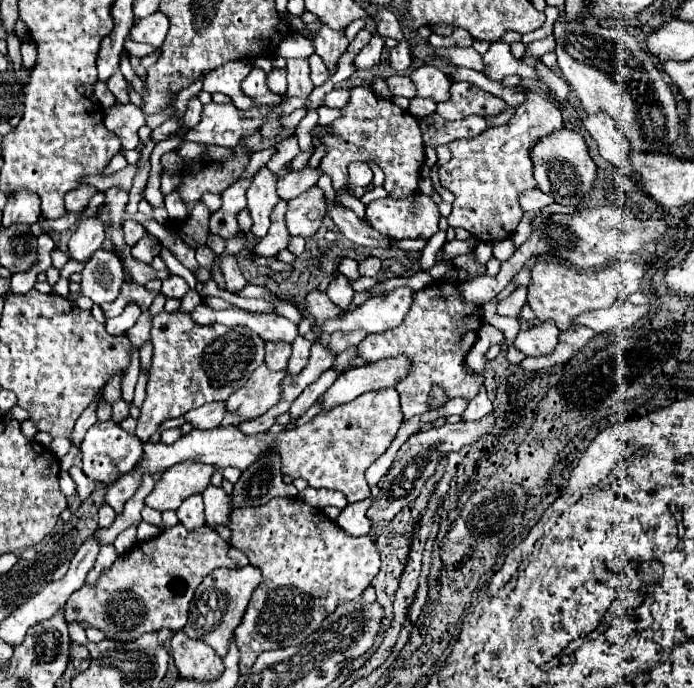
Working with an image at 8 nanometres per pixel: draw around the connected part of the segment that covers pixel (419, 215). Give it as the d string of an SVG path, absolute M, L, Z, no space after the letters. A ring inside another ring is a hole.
M417 193L411 195L411 199L381 199L381 201L373 201L367 205L367 221L371 223L373 229L377 229L379 233L387 235L387 237L395 237L395 239L431 239L439 227L439 207L433 203L433 199L429 195Z

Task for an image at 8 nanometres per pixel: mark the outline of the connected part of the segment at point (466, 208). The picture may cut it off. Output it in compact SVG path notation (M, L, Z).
M525 91L525 101L513 119L499 127L489 127L473 139L449 143L451 161L441 165L441 185L455 195L453 211L447 217L451 227L463 227L479 241L499 241L511 237L521 221L519 193L537 187L529 149L543 135L561 127L561 111L535 91Z

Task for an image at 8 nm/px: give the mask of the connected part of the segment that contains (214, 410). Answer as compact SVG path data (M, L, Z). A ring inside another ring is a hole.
M207 403L199 409L187 411L187 415L183 415L183 419L195 429L213 429L221 423L223 415L225 415L223 403Z

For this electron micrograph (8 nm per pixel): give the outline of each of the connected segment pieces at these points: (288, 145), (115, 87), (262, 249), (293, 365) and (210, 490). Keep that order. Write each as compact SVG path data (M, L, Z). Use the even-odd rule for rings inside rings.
M291 135L291 137L285 137L279 145L277 145L277 155L266 163L267 167L271 169L271 171L281 171L281 165L283 163L289 163L289 159L293 159L297 153L299 153L299 145L297 145L297 137L295 135Z
M115 73L115 75L107 81L107 87L109 87L109 91L117 97L119 103L129 103L129 81L127 81L121 73Z
M287 201L277 203L275 211L271 213L271 227L267 235L255 245L255 255L273 257L287 247L291 235L287 233L287 227L285 227L285 209L287 209Z
M299 337L291 343L291 359L287 361L289 373L297 373L307 365L309 349L311 349L311 341L307 341L305 337Z
M209 483L209 487L203 491L203 499L205 499L205 519L207 525L227 525L229 521L229 513L231 513L231 505L229 505L229 495L221 489Z

